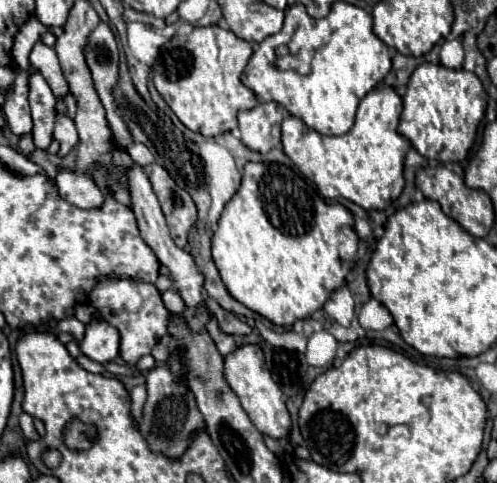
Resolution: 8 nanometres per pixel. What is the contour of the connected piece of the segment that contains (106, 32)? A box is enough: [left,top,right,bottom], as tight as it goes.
[85,23,131,149]

